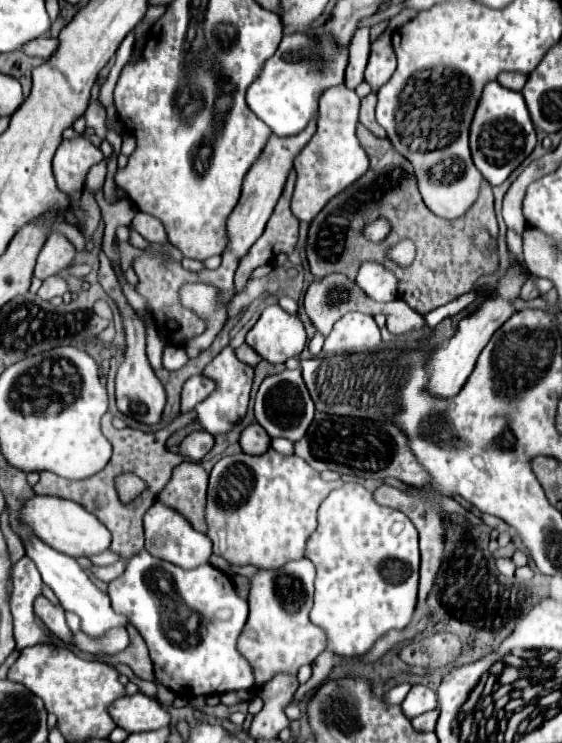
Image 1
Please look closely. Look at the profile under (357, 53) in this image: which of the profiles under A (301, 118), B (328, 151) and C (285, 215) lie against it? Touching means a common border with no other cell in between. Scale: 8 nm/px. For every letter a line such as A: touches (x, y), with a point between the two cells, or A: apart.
A: touches (347, 63)
B: touches (348, 87)
C: apart

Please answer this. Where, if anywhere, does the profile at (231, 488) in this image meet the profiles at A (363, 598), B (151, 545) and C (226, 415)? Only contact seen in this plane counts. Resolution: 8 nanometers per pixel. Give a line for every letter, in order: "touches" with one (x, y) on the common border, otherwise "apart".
A: touches (317, 522)
B: touches (211, 542)
C: apart

